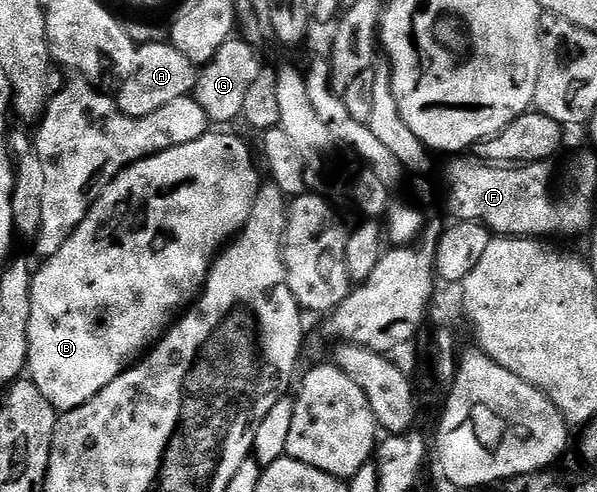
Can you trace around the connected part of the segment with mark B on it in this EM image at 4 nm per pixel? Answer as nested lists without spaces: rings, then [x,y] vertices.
[[[210,132],[199,140],[191,140],[191,144],[164,150],[133,163],[127,169],[122,170],[121,175],[102,192],[87,212],[85,219],[79,224],[79,228],[63,244],[63,248],[59,248],[59,252],[48,259],[44,263],[45,267],[41,271],[38,269],[33,276],[27,374],[39,388],[39,392],[43,392],[43,396],[47,396],[49,403],[58,412],[74,410],[79,408],[79,404],[87,404],[87,400],[91,400],[96,394],[103,392],[103,388],[107,388],[107,384],[111,384],[111,380],[119,377],[142,351],[152,347],[164,335],[178,311],[186,304],[192,303],[195,295],[205,285],[209,267],[212,266],[213,259],[221,253],[223,244],[240,234],[245,227],[245,221],[249,219],[249,213],[255,204],[255,196],[262,185],[263,178],[257,175],[257,166],[253,163],[253,154],[249,151],[248,144],[233,134]]]

